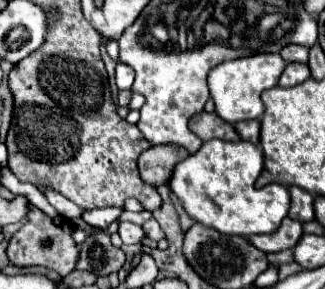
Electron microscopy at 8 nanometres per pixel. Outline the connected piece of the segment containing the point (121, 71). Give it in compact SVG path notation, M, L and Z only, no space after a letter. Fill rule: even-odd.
M124 63L116 65L116 85L118 89L132 89L134 83L134 69L126 67Z

